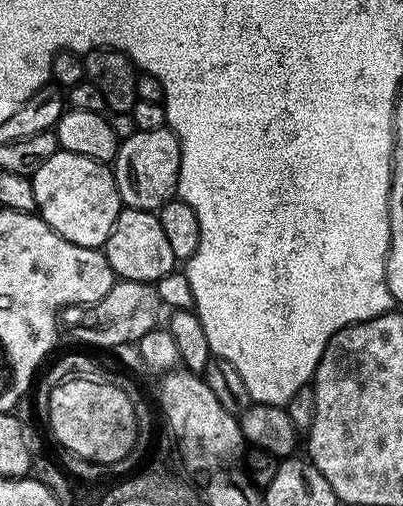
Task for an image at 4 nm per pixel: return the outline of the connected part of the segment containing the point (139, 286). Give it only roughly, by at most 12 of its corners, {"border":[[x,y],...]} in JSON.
{"border":[[119,279],[86,310],[65,307],[91,345],[134,344],[160,322],[154,284]]}

